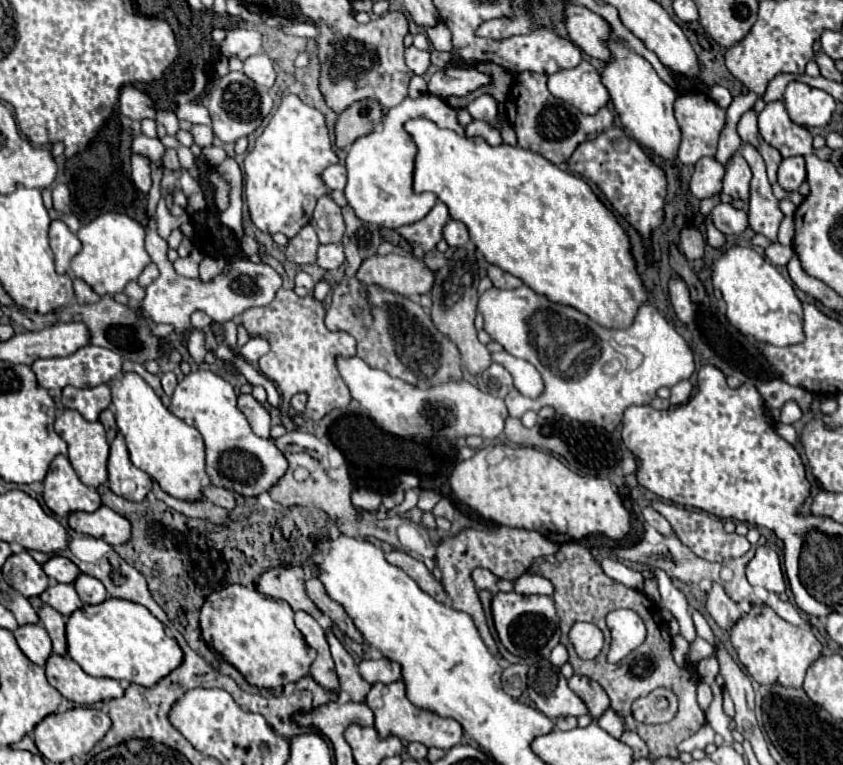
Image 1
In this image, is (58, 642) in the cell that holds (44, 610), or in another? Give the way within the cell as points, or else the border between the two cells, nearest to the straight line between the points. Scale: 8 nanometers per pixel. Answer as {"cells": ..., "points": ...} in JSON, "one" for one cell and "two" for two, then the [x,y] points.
{"cells":"one","points":[[51,627]]}

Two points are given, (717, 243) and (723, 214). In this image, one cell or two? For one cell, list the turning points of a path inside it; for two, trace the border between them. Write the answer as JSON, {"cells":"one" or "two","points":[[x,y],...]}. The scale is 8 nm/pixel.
{"cells":"two","points":[[711,214],[716,229],[719,229],[725,236],[729,238]]}

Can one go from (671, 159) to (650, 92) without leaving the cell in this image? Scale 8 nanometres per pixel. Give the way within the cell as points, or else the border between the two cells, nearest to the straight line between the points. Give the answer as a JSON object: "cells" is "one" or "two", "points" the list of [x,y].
{"cells":"one","points":[[659,123]]}

